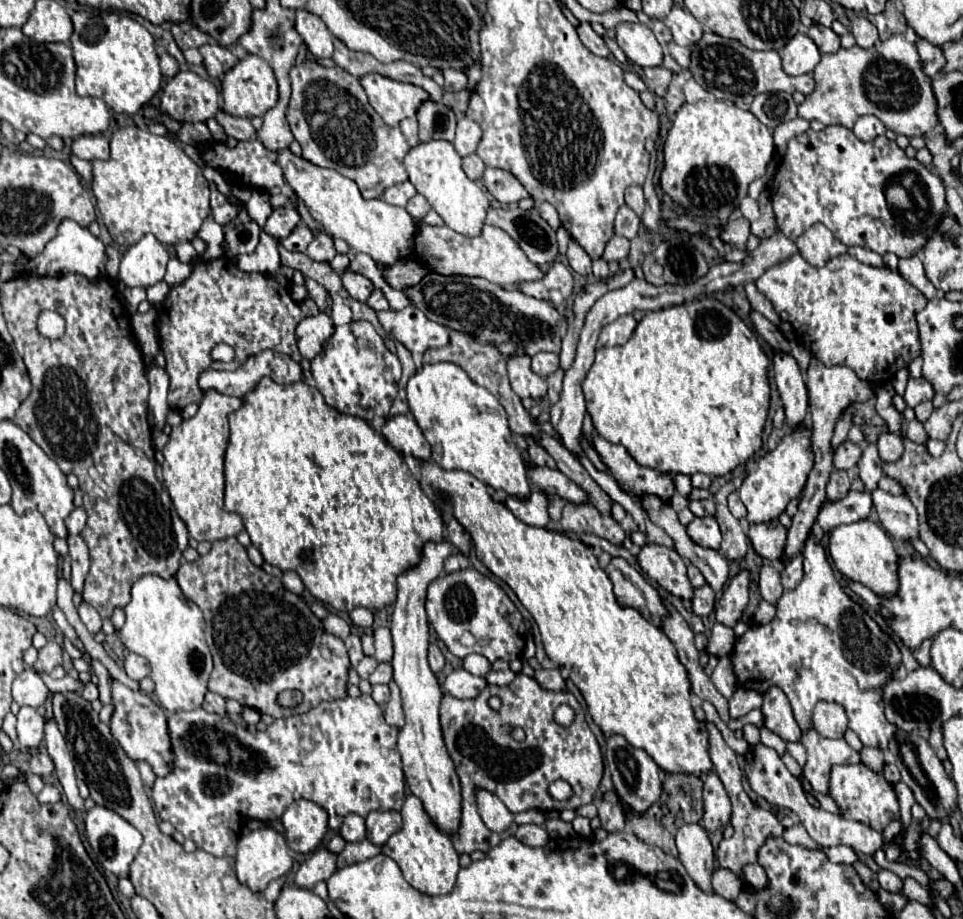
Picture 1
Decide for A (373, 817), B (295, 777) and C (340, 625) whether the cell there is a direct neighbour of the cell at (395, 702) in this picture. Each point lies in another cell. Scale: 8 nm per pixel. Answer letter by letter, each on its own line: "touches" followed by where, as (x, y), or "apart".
A: apart
B: touches (387, 722)
C: apart

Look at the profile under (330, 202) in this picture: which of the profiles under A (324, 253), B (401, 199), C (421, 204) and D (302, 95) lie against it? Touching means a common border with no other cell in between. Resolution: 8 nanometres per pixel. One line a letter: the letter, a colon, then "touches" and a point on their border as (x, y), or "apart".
A: touches (327, 233)
B: touches (392, 204)
C: touches (410, 215)
D: touches (343, 176)

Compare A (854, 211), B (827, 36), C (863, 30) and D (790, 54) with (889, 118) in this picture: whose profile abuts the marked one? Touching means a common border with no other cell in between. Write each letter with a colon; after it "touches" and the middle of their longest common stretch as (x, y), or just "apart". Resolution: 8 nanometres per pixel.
A: touches (840, 125)
B: touches (831, 52)
C: touches (866, 48)
D: touches (817, 63)

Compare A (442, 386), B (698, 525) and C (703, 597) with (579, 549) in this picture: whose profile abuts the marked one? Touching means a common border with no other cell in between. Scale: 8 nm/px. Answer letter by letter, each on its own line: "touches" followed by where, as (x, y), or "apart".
A: touches (461, 470)
B: apart
C: apart

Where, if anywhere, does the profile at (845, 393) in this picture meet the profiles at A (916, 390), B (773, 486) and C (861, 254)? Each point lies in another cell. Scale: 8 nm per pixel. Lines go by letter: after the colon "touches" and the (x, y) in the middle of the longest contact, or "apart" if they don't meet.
A: apart
B: touches (813, 454)
C: apart

